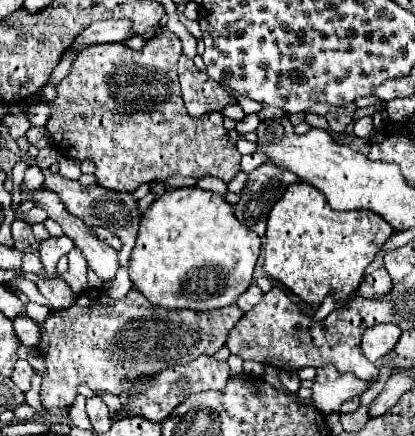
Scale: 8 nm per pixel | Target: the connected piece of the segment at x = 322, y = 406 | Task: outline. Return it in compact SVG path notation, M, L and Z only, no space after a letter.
M332 364L318 368L316 376L322 376L322 380L314 380L312 402L322 416L340 412L340 406L346 400L360 398L360 394L372 386L372 382L360 380L348 372L340 372Z

